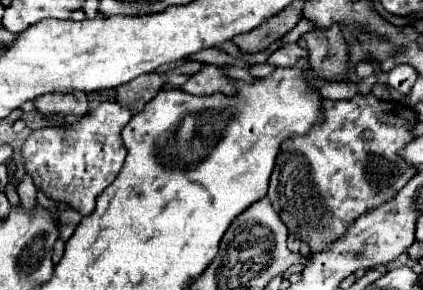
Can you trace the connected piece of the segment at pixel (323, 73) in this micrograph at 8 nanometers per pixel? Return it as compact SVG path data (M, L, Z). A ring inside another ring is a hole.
M339 24L329 26L327 30L311 30L305 32L297 44L307 48L309 64L315 68L319 78L341 80L347 70L347 46L341 34Z

